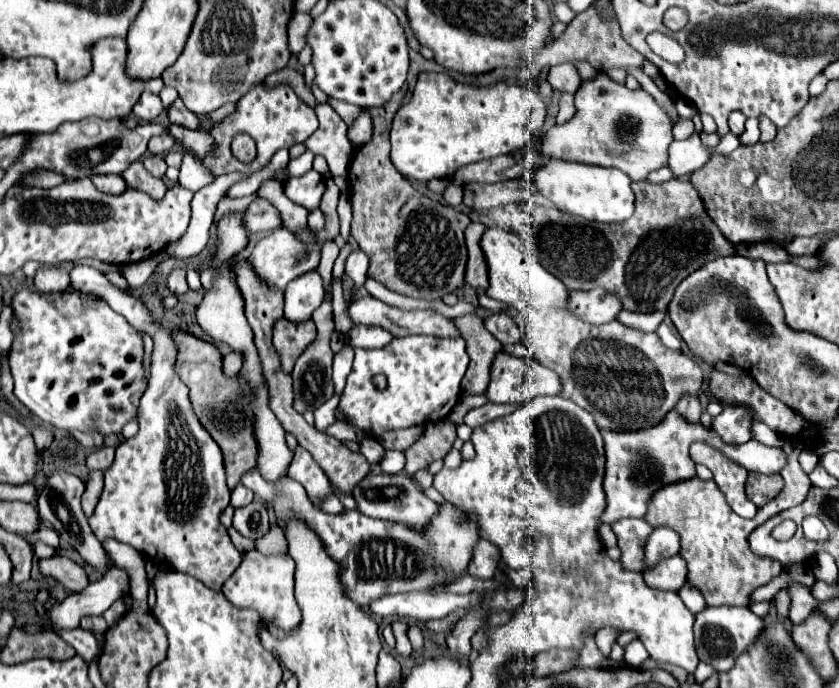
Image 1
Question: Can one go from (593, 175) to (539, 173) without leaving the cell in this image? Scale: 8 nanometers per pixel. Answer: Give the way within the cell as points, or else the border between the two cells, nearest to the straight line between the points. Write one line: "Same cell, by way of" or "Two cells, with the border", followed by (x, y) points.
Same cell, by way of (566, 178)

